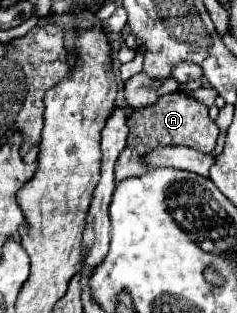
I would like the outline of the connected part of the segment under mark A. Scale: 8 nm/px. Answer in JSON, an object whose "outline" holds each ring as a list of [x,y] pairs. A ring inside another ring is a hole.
{"outline":[[[183,91],[163,95],[155,105],[133,111],[127,117],[127,125],[129,125],[127,147],[123,149],[123,153],[119,155],[117,165],[115,165],[117,181],[123,181],[125,177],[137,177],[137,175],[141,177],[141,173],[147,173],[149,167],[143,163],[143,157],[157,147],[185,145],[185,147],[197,149],[201,153],[211,153],[217,143],[217,135],[219,135],[217,125],[209,119],[207,107]],[[201,141],[205,141],[205,143],[201,143]]]}

